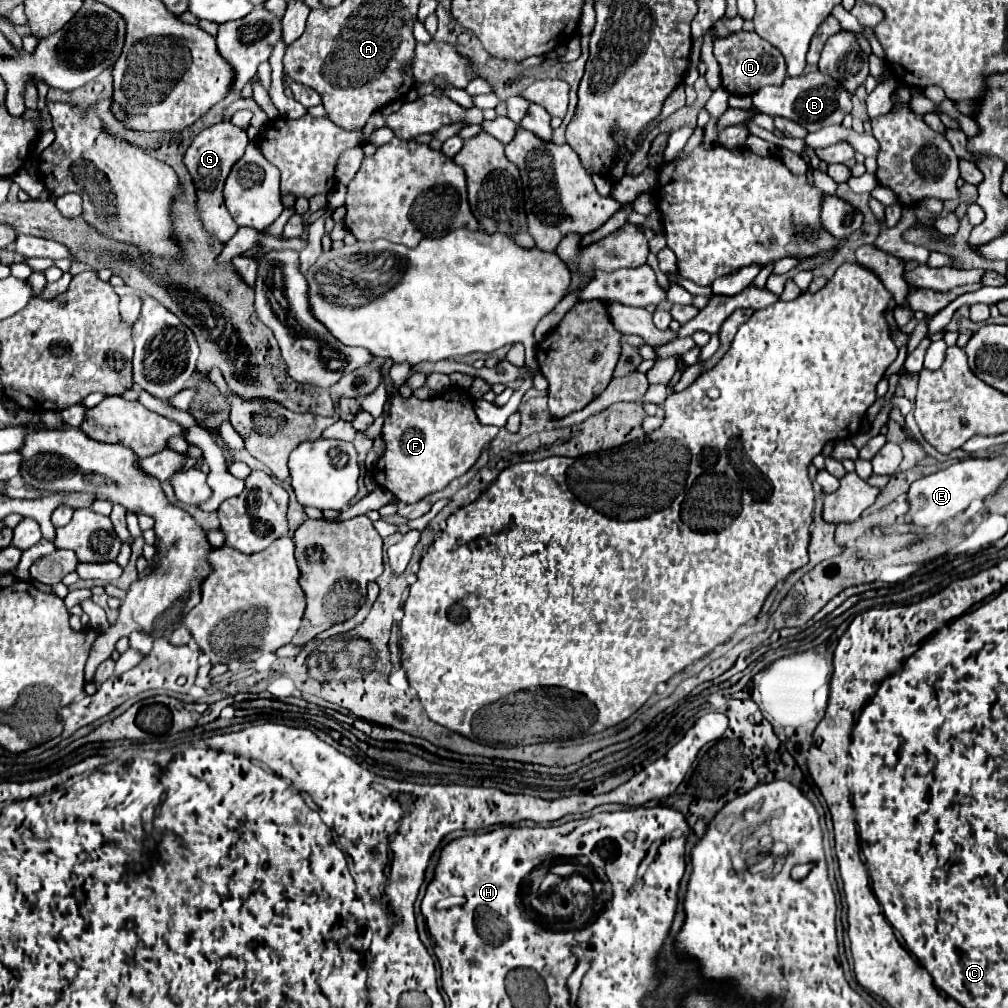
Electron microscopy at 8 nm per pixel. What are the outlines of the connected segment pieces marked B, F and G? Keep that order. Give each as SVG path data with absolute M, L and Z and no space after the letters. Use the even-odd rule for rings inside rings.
M810 72L810 74L800 74L796 78L786 78L782 86L764 86L756 92L756 104L764 114L770 116L782 116L788 120L798 122L804 126L808 132L820 130L830 124L840 124L846 114L852 110L852 94L848 94L846 88L840 88L832 76L822 74L822 72Z
M388 382L388 402L390 410L382 426L386 450L374 466L374 480L404 504L414 504L466 474L500 430L478 422L472 398L458 386L452 386L430 400L418 400L414 396L402 398L394 382Z
M220 122L220 124L214 124L210 128L202 130L192 140L192 144L188 146L188 150L184 154L184 166L188 168L188 172L194 180L194 186L196 186L200 222L202 222L204 230L222 244L228 242L238 232L238 224L232 220L230 212L224 206L222 188L224 188L224 182L226 182L232 166L242 158L246 146L248 146L248 136L244 130L240 130L232 122Z

